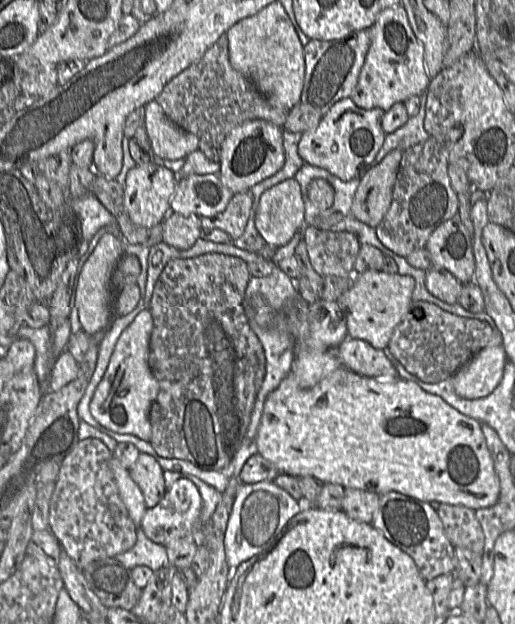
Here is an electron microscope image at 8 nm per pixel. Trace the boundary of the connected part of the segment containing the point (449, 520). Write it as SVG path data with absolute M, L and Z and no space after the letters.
M430 502L430 504L436 510L444 532L454 547L464 547L476 554L482 554L484 535L475 517L475 510L439 502Z

